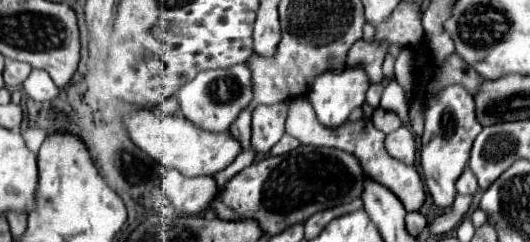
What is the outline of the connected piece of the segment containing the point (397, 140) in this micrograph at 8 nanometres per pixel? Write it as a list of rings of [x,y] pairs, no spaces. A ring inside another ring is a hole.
[[[401,126],[399,130],[387,134],[387,138],[385,138],[385,148],[387,148],[387,152],[389,152],[393,158],[401,160],[401,162],[407,164],[407,166],[411,166],[411,164],[415,162],[413,134],[411,134],[411,130],[405,128],[405,126]]]

